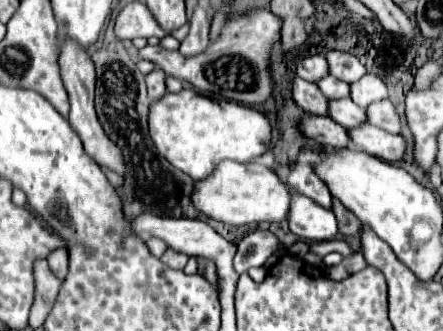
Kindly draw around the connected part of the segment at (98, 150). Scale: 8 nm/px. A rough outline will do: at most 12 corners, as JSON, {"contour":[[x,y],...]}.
{"contour":[[65,46],[61,78],[69,124],[97,164],[121,174],[121,150],[105,138],[93,108],[89,54]]}

